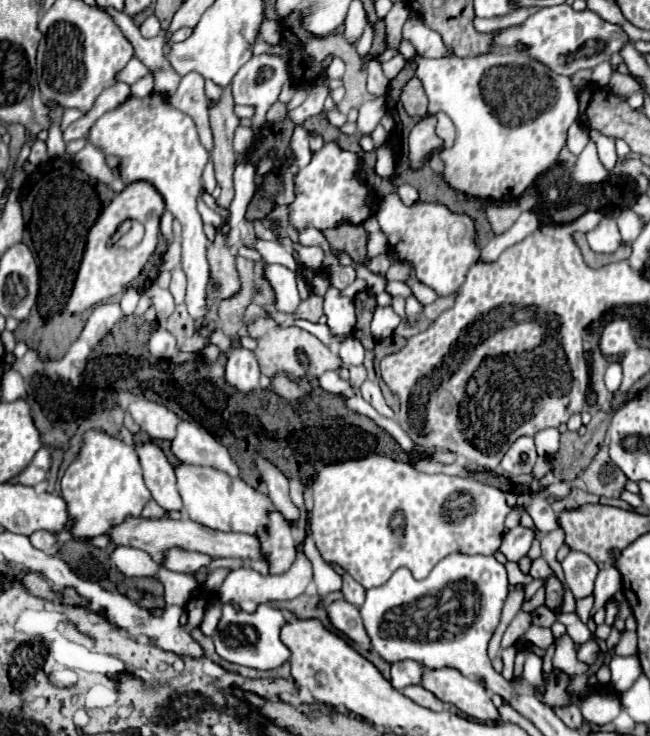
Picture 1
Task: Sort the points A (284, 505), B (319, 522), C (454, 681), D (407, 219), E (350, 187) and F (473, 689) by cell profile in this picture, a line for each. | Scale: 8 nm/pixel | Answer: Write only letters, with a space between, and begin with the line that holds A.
A
B
C F
D
E

